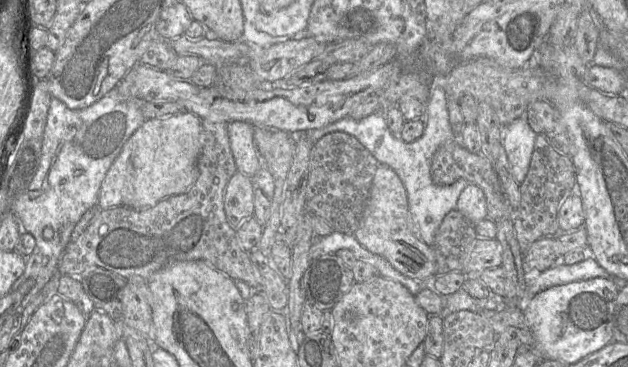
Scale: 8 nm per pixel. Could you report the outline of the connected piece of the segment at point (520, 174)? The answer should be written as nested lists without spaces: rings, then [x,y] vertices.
[[[526,115],[504,126],[503,146],[511,173],[518,183],[523,182],[528,172],[536,136]]]

